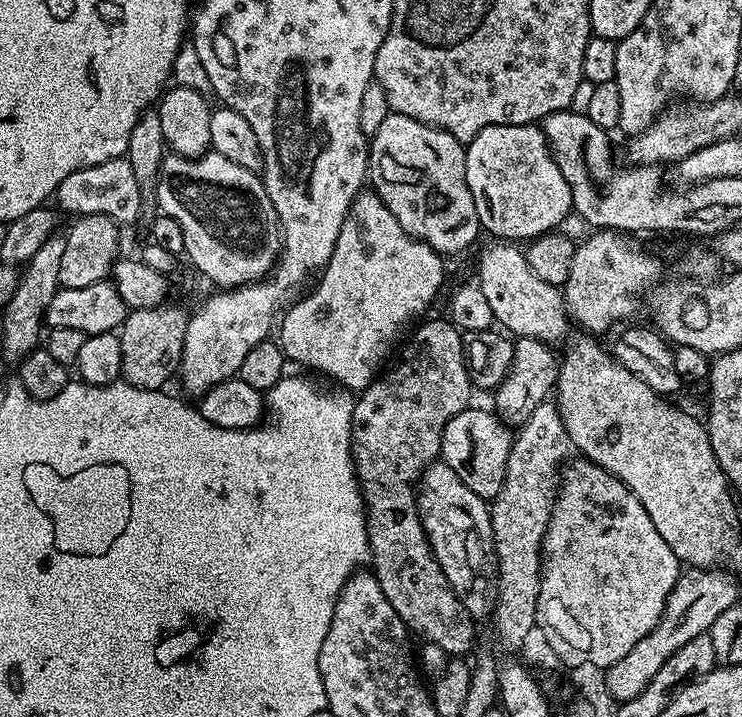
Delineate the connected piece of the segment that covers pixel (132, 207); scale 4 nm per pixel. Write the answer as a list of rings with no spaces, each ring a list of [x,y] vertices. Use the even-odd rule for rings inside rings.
[[[126,158],[104,160],[102,166],[74,170],[70,178],[62,178],[62,182],[56,187],[54,200],[76,216],[102,214],[121,226],[134,223],[140,216],[140,207],[145,207],[146,204],[140,193],[138,182],[134,178],[134,169]]]

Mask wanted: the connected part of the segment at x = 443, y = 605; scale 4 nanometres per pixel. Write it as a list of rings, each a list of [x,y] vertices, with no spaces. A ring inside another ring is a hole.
[[[451,319],[444,320],[428,320],[420,329],[411,333],[412,341],[404,348],[404,353],[400,356],[396,368],[400,371],[400,404],[392,396],[368,396],[370,394],[361,395],[352,405],[352,466],[356,470],[356,482],[360,486],[360,492],[364,496],[364,511],[368,514],[368,550],[370,553],[370,568],[374,573],[378,586],[382,586],[382,594],[386,594],[386,602],[390,602],[390,606],[394,606],[394,610],[398,614],[398,618],[402,618],[402,622],[408,627],[409,633],[425,636],[423,639],[429,644],[436,644],[438,647],[454,658],[464,658],[469,654],[468,651],[476,644],[476,624],[474,617],[460,607],[460,600],[454,594],[454,590],[450,586],[450,582],[446,582],[446,574],[442,574],[442,566],[438,566],[438,562],[432,553],[432,547],[428,541],[428,536],[424,533],[424,527],[420,521],[418,514],[418,506],[416,505],[416,493],[420,483],[420,477],[431,464],[437,463],[440,456],[440,447],[442,446],[442,434],[446,422],[450,422],[450,418],[454,418],[454,414],[458,414],[462,410],[466,410],[472,403],[472,393],[474,387],[471,376],[468,373],[468,361],[465,360],[463,335],[459,328],[452,323]]]

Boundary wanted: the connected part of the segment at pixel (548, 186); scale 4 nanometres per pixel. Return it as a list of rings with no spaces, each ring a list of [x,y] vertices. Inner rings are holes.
[[[536,124],[486,126],[486,130],[482,130],[475,138],[467,141],[464,165],[466,186],[470,186],[470,194],[478,210],[480,227],[485,233],[489,232],[492,238],[499,238],[504,242],[534,240],[544,232],[559,229],[568,212],[570,216],[573,211],[570,186],[566,178],[562,178],[562,170],[558,170],[558,162],[552,156],[548,139],[544,137],[543,127]]]

